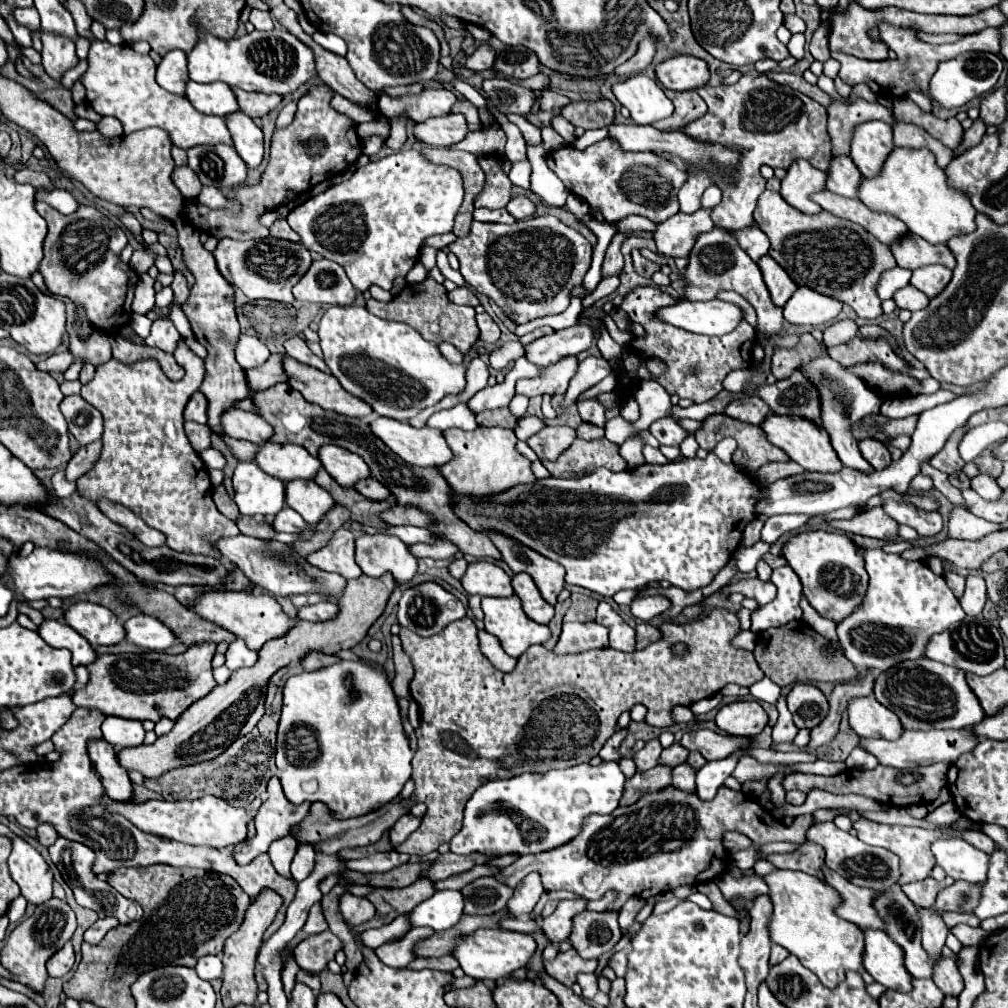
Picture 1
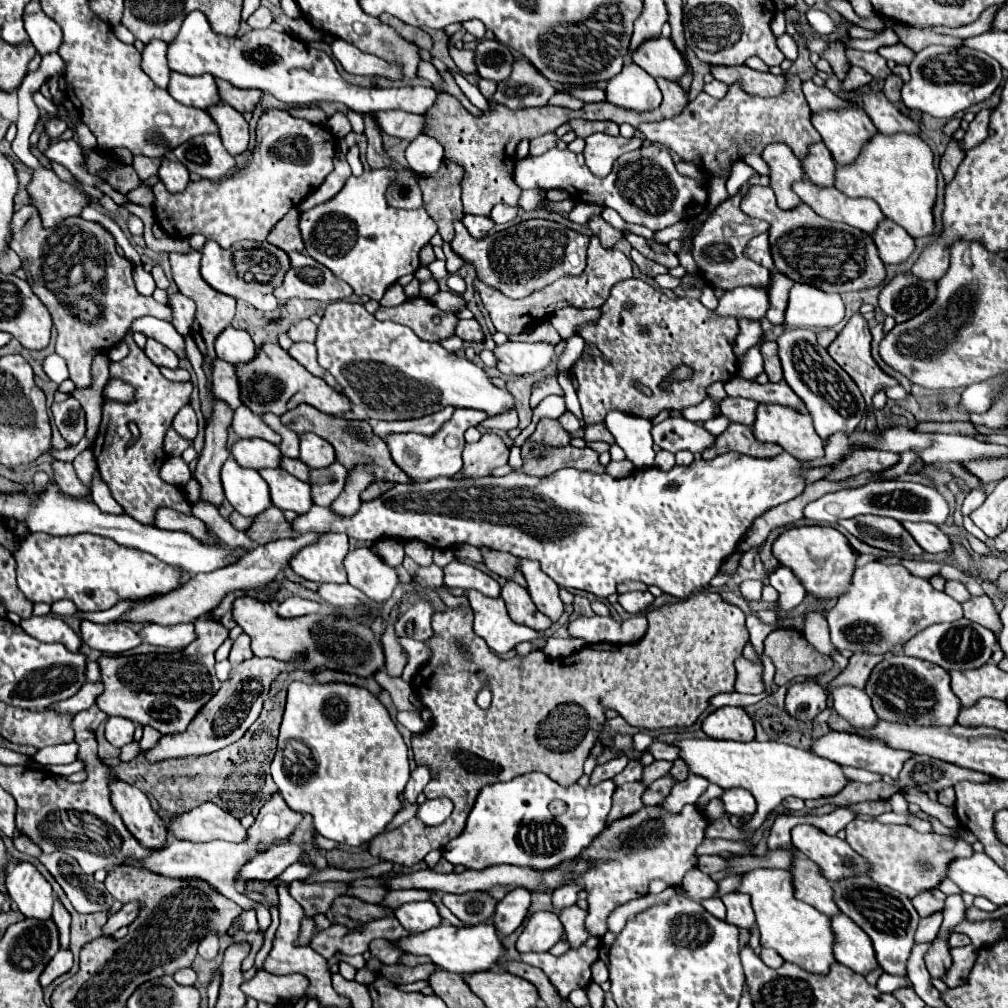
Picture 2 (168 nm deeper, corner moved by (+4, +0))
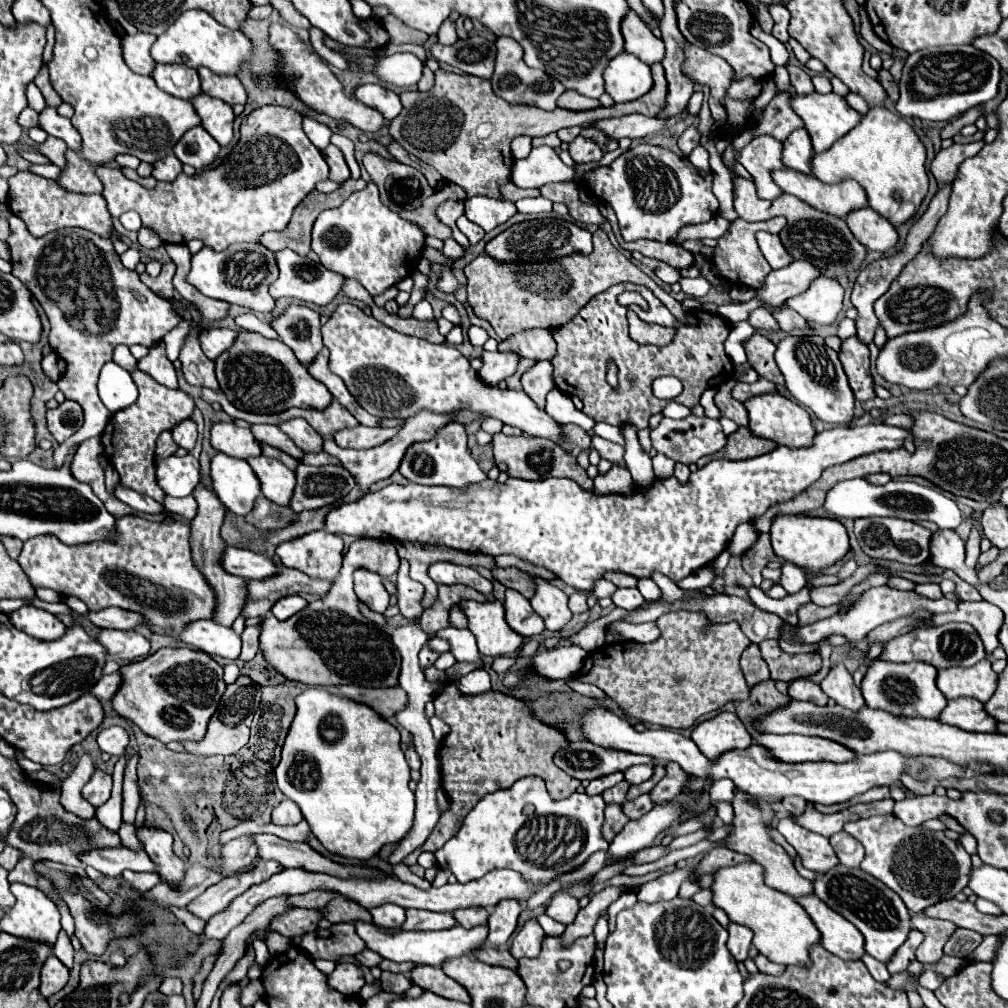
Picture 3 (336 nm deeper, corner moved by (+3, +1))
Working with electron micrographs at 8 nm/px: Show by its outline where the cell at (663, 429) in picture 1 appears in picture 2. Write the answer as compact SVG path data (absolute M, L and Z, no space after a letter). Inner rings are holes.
M669 417L651 429L653 441L671 453L677 453L681 449L689 449L693 453L701 453L705 447L713 443L713 435L705 431L703 425L691 423L683 417Z

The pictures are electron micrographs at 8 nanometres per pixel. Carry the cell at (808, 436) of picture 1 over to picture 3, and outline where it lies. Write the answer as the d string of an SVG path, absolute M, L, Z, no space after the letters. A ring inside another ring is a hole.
M780 392L752 396L750 400L744 402L744 406L748 410L748 428L754 436L768 438L768 440L774 440L776 444L784 444L784 446L790 446L790 448L810 446L810 442L816 436L808 412L800 404L796 404L794 400L784 398Z

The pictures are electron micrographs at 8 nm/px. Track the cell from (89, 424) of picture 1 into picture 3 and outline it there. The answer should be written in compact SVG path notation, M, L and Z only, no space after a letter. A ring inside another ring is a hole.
M66 400L58 408L46 412L46 426L56 442L68 440L82 426L82 408L80 404Z

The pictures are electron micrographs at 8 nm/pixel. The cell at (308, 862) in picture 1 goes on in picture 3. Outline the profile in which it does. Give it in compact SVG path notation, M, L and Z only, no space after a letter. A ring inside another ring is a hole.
M125 870L122 878L138 892L148 891L162 881L156 873L136 873L131 870Z

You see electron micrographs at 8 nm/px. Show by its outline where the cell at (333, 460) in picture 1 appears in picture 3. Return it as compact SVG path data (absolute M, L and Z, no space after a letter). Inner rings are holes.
M290 418L286 422L280 422L278 428L290 436L290 440L308 452L320 452L322 450L322 436L304 420L304 418Z

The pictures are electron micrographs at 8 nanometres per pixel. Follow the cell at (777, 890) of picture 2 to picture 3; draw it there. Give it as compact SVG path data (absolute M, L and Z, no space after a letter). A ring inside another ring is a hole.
M742 862L720 868L714 874L712 904L726 912L730 922L742 924L754 932L752 944L760 954L778 964L810 964L808 950L820 942L820 932L814 928L810 916L796 904L794 898L764 884L764 870L756 862Z

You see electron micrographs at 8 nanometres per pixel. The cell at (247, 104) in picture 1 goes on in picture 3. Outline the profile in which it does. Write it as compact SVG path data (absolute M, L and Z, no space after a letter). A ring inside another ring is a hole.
M198 68L202 92L224 100L226 104L246 104L246 90L236 76L218 76L208 68Z

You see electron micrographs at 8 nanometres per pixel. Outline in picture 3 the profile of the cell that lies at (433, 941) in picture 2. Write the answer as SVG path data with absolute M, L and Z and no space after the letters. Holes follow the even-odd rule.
M356 920L354 926L356 926L358 936L364 940L366 948L372 952L378 952L382 958L392 960L392 962L414 962L414 964L426 964L426 966L440 966L448 958L470 954L472 950L482 946L486 942L486 936L488 936L486 926L466 930L460 924L454 928L436 930L436 932L430 932L430 930L426 930L426 932L424 930L418 930L418 932L406 932L406 930L382 932L374 924L362 922L362 920Z

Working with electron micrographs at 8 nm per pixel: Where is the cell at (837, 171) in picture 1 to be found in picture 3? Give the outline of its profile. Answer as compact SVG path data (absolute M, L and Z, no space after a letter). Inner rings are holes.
M804 128L794 130L784 142L782 142L782 164L804 172L804 174L812 174L810 170L810 158L812 158L812 144L810 144L810 136L806 134Z

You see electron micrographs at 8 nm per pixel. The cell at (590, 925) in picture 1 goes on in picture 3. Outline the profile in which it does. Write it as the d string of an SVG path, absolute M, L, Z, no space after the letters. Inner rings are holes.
M566 890L556 892L546 906L546 914L550 918L554 918L556 922L562 922L562 924L572 924L578 910L580 910L578 900L572 894L568 894Z

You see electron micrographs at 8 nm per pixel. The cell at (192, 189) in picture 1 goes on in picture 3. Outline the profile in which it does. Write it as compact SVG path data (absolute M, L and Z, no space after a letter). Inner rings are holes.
M174 154L154 162L152 166L152 176L162 182L172 182L180 172L182 172L182 162Z

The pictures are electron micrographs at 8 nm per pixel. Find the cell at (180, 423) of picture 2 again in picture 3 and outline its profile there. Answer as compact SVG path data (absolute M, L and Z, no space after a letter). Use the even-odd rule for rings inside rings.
M184 420L176 428L172 428L172 438L180 448L190 452L196 444L196 424L192 420Z

